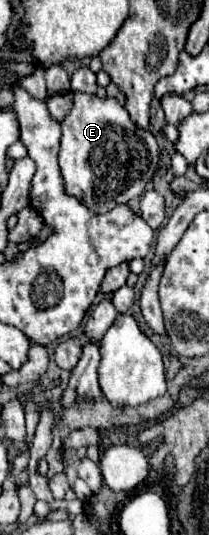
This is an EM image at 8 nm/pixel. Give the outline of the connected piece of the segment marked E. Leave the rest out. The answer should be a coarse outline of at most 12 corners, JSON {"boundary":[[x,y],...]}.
{"boundary":[[75,92],[65,192],[93,214],[143,194],[159,144],[111,96]]}

